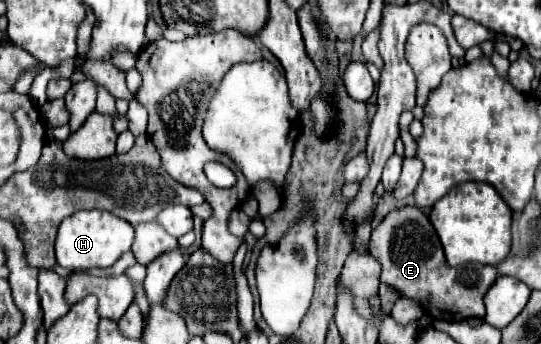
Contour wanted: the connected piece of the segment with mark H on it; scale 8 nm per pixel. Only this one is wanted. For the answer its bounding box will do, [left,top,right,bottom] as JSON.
[56,210,134,270]

